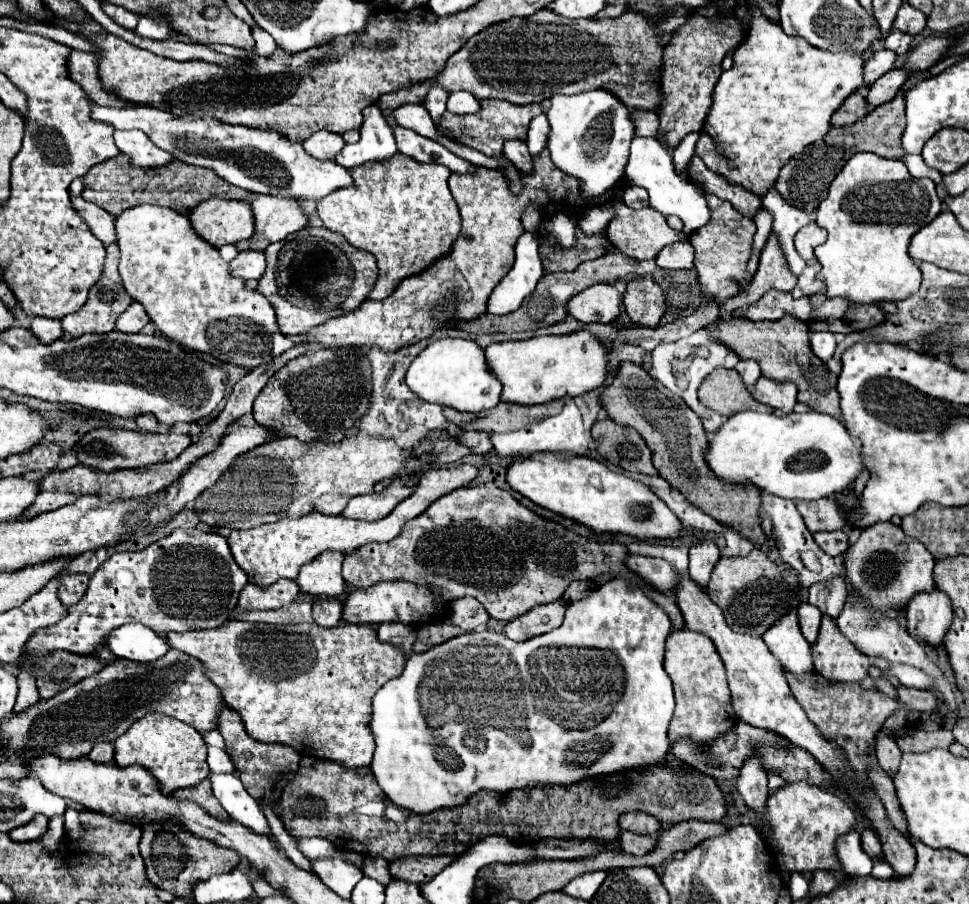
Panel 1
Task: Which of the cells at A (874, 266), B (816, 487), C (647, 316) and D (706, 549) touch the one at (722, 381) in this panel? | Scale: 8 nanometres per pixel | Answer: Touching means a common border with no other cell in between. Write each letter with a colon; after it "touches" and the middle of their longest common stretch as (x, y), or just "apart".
A: apart
B: touches (750, 410)
C: apart
D: apart

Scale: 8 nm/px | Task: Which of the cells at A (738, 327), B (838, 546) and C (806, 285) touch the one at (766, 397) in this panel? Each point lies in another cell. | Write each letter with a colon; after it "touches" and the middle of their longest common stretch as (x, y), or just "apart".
A: touches (784, 381)
B: apart
C: apart

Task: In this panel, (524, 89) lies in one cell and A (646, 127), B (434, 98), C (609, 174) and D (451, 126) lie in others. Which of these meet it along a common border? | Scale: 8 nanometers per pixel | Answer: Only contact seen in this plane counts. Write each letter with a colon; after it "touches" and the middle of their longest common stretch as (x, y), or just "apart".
A: touches (642, 109)
B: touches (435, 86)
C: touches (592, 89)
D: touches (508, 101)

